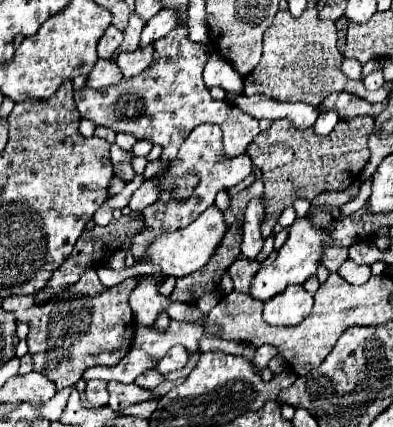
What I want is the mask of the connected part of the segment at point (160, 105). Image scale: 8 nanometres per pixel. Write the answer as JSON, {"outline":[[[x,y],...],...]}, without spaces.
{"outline":[[[177,26],[173,28],[165,38],[159,38],[155,44],[155,52],[153,52],[153,62],[151,66],[141,72],[139,76],[133,76],[129,80],[121,80],[117,86],[109,86],[103,90],[93,90],[93,88],[81,88],[75,90],[75,104],[81,112],[81,118],[93,120],[97,126],[109,126],[115,132],[125,132],[125,134],[133,134],[137,140],[149,140],[157,146],[163,148],[163,168],[149,180],[143,180],[143,184],[139,186],[139,190],[135,190],[135,194],[131,196],[129,208],[133,212],[141,212],[143,208],[147,208],[149,204],[157,202],[157,198],[161,196],[161,178],[165,176],[165,172],[169,170],[169,166],[175,162],[177,158],[177,150],[183,144],[183,140],[189,136],[189,132],[199,126],[201,122],[211,122],[211,124],[219,124],[223,130],[223,154],[227,158],[235,158],[239,154],[243,154],[247,150],[247,146],[255,140],[255,136],[261,132],[259,124],[255,118],[247,116],[245,112],[241,112],[233,102],[229,100],[213,100],[209,96],[209,90],[203,82],[203,66],[207,62],[205,56],[205,46],[203,44],[195,44],[189,40],[187,36],[187,28],[185,26]]]}

